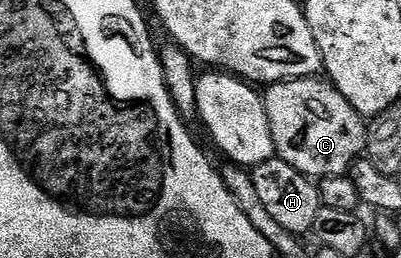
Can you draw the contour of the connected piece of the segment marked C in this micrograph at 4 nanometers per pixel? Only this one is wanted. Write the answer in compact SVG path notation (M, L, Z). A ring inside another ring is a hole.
M323 77L288 79L266 88L265 102L278 158L302 175L318 181L333 175L346 176L369 142L364 116Z

